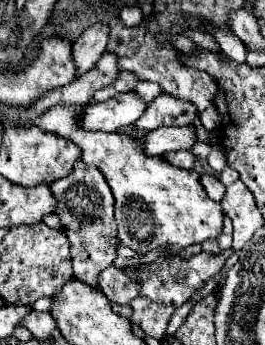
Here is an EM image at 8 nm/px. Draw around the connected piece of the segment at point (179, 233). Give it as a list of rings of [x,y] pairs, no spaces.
[[[54,107],[42,121],[34,121],[34,125],[78,145],[82,149],[82,161],[104,173],[116,199],[114,217],[118,223],[118,239],[124,245],[138,255],[164,247],[164,257],[170,259],[188,245],[202,245],[222,233],[222,207],[200,189],[198,171],[174,169],[174,165],[166,165],[160,157],[146,157],[140,143],[132,141],[128,135],[82,133],[82,129],[74,125],[74,115],[78,115],[78,109]]]

